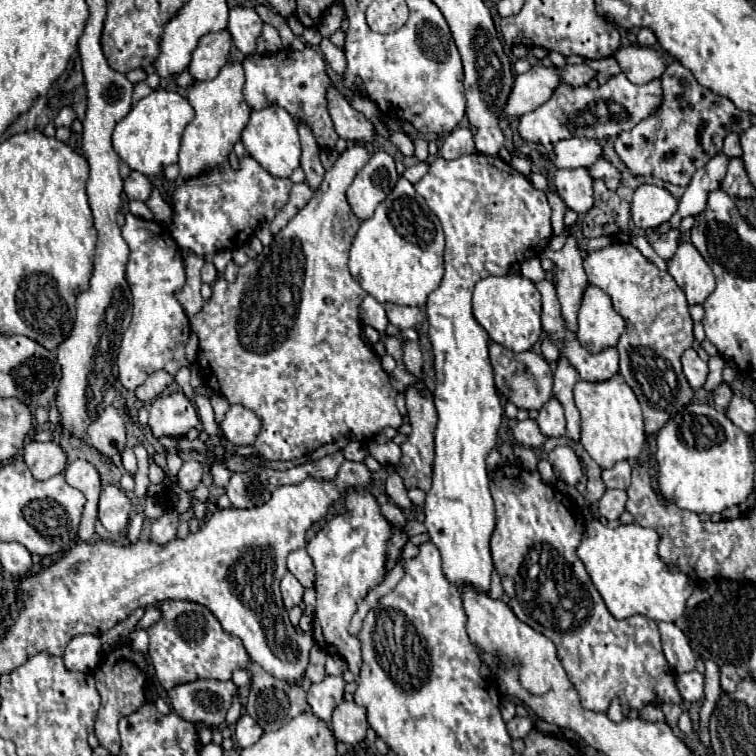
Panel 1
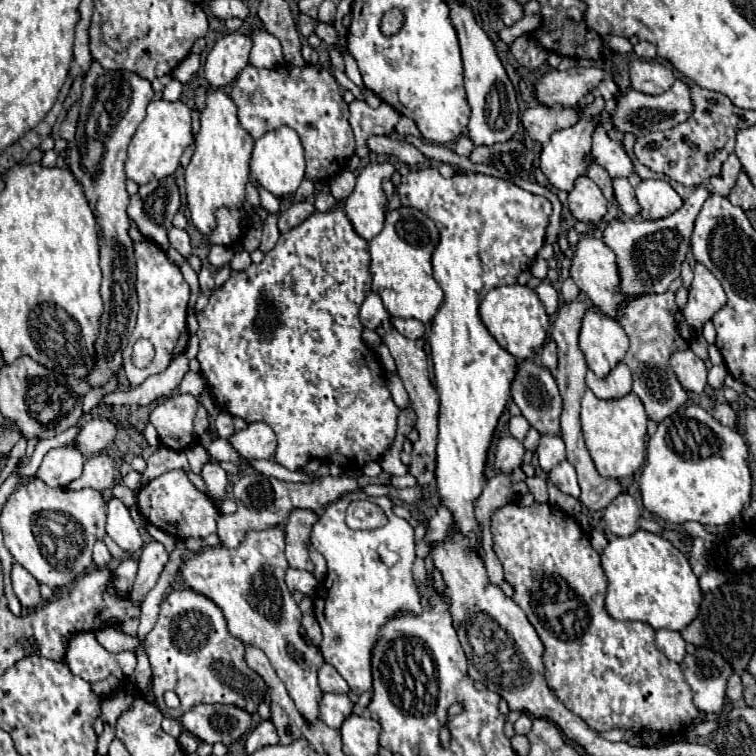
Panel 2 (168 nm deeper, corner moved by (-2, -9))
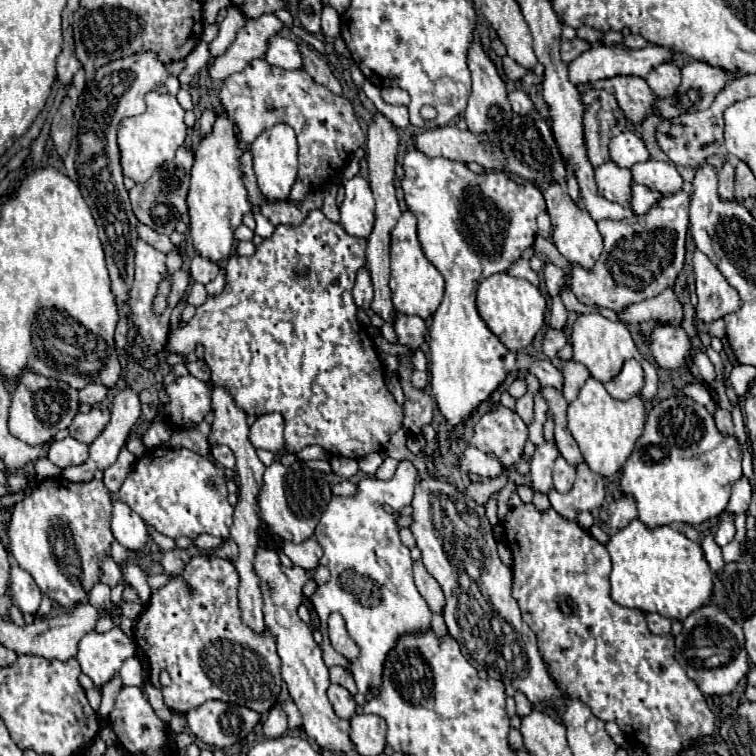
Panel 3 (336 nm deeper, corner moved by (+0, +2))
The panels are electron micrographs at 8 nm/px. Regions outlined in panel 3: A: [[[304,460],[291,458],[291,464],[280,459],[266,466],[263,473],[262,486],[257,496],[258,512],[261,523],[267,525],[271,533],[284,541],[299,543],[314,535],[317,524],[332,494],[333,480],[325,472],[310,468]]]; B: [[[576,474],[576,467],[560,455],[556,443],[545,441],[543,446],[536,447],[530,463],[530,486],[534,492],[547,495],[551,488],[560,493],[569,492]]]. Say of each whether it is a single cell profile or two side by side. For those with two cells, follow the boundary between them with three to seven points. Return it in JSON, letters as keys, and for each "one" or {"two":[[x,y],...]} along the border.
{"A":"one","B":{"two":[[560,455],[554,461],[551,470],[551,480],[554,487]]}}

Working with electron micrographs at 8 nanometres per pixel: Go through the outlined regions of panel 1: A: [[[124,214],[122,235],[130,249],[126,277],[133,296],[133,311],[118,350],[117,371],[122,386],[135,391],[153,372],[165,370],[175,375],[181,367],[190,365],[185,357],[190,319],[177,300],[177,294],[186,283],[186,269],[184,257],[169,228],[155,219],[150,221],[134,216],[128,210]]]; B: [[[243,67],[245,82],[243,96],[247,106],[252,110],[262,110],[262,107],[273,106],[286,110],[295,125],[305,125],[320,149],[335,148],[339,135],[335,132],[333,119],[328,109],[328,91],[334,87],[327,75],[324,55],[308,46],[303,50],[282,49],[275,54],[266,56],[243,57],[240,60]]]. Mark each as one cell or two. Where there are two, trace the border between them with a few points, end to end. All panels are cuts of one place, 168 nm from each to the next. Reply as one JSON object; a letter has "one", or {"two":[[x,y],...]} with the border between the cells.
{"A":"one","B":"one"}

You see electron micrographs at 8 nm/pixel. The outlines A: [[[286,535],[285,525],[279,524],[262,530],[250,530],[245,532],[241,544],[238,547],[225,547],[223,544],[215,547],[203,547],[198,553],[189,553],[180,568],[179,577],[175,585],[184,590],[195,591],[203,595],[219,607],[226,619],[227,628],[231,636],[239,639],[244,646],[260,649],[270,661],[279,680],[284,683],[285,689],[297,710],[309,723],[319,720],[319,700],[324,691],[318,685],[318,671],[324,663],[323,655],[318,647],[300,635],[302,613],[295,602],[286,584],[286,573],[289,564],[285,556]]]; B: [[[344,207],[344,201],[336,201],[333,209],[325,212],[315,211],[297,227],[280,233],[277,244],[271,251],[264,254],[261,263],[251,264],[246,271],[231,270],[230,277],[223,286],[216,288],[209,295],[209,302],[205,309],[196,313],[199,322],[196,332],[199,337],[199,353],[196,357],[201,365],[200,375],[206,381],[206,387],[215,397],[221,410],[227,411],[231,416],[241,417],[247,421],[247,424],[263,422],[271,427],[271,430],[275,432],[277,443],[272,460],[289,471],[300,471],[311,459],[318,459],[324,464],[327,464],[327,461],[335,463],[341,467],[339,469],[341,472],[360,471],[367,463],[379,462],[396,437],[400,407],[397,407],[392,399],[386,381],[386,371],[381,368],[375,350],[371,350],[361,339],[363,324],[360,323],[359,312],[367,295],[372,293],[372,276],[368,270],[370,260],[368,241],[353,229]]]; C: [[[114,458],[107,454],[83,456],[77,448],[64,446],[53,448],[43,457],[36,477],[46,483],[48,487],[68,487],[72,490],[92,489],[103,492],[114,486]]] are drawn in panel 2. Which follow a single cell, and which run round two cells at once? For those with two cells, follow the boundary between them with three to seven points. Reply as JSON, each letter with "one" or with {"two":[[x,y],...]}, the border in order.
{"A":"one","B":"one","C":{"two":[[87,457],[80,474],[68,486]]}}

